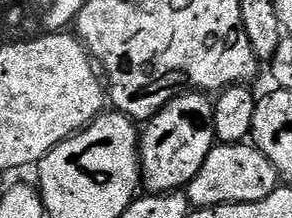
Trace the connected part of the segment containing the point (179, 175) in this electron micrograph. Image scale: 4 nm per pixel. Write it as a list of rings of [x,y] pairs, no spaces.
[[[198,91],[173,98],[156,117],[146,122],[139,138],[142,188],[151,195],[186,190],[216,143],[212,98]]]

